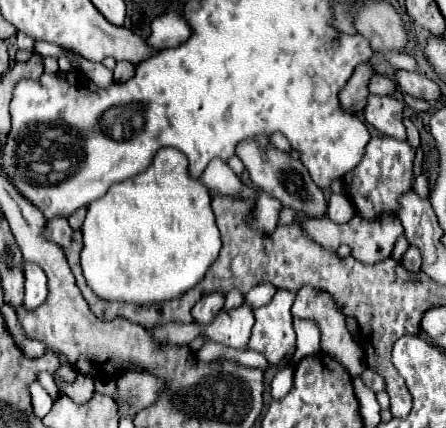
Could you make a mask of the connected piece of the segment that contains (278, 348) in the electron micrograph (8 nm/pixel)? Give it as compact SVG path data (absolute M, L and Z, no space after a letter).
M278 290L266 306L254 310L256 324L246 348L264 354L270 364L280 364L280 360L294 354L296 334L290 314L292 304L294 294L288 290Z

